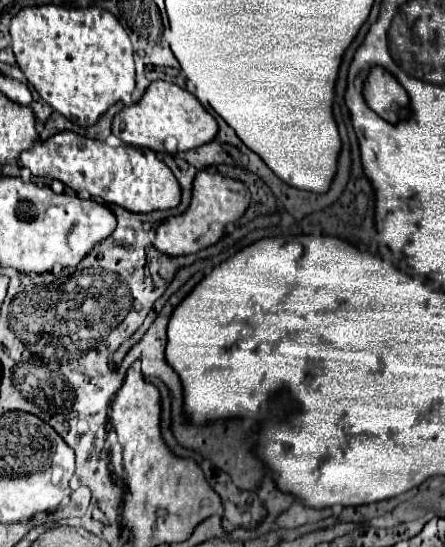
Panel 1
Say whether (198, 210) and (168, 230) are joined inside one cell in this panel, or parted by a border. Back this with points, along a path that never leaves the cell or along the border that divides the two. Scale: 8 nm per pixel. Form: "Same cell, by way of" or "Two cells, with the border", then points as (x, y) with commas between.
Same cell, by way of (186, 225)

